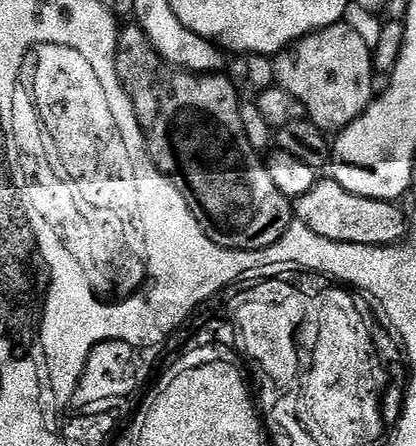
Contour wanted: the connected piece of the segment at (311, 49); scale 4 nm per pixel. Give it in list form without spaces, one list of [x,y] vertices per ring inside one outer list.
[[[345,21],[313,31],[311,35],[305,35],[303,39],[297,39],[295,43],[279,51],[274,59],[274,73],[277,86],[288,89],[292,97],[298,98],[304,104],[310,122],[330,133],[341,132],[343,127],[355,123],[365,113],[376,95],[376,90],[374,91],[376,72],[371,44],[366,35],[356,33],[356,29],[352,29]]]

